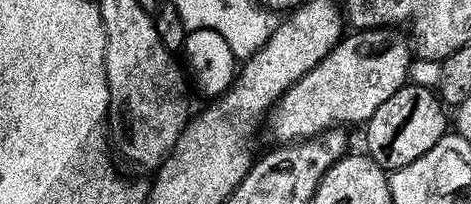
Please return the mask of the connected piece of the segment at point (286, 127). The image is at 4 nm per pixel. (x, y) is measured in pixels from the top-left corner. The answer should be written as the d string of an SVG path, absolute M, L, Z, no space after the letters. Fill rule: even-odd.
M378 27L343 35L316 68L279 98L266 120L276 141L288 144L339 126L361 125L370 119L384 100L407 83L412 70L410 62L414 56L409 41L389 34L385 27Z

